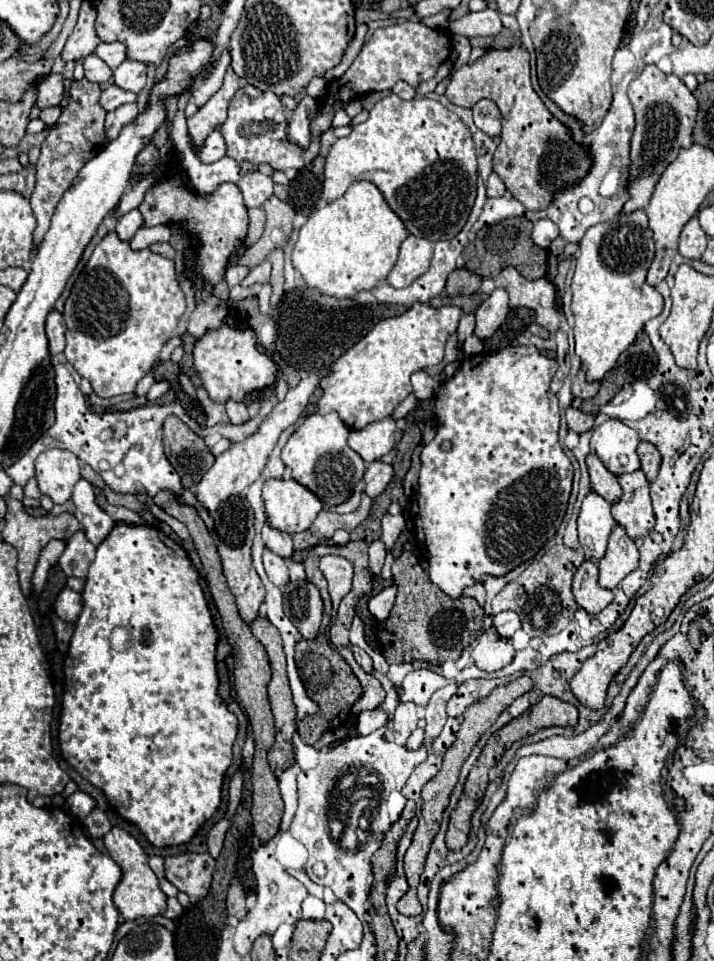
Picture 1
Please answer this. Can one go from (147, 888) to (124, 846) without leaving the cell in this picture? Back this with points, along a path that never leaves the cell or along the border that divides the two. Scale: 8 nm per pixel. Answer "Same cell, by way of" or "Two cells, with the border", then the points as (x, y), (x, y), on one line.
Same cell, by way of (138, 866)

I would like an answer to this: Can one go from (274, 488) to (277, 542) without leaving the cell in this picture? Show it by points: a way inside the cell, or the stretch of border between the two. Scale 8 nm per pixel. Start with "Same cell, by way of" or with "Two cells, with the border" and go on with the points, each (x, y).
Two cells, with the border (266, 525), (269, 525), (269, 527), (275, 529), (279, 529), (279, 531), (289, 533), (289, 535), (292, 535)

